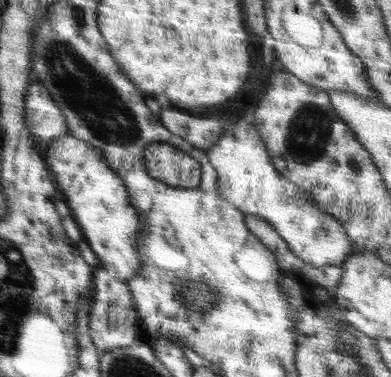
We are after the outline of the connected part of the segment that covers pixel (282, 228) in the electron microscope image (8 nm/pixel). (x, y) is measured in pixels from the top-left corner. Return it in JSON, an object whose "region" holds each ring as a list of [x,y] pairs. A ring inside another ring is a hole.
{"region":[[[239,119],[234,124],[224,121],[223,127],[224,132],[221,134],[221,138],[205,151],[208,162],[215,168],[221,195],[244,214],[256,216],[269,222],[299,259],[315,267],[341,266],[348,256],[353,254],[352,241],[347,237],[342,222],[321,211],[307,191],[290,182],[277,171],[265,144],[263,144],[263,139],[253,126],[247,124],[245,120]]]}

